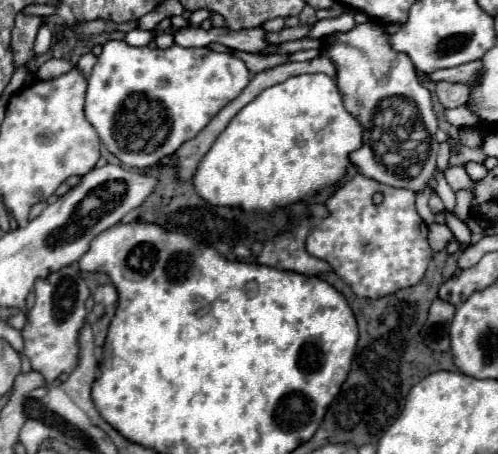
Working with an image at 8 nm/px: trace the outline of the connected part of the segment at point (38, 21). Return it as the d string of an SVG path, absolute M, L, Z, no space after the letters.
M18 13L16 17L16 25L12 29L12 41L10 41L10 49L14 53L14 67L20 69L26 63L30 63L34 59L34 41L36 41L36 33L42 25L42 17L32 17L32 15L24 15Z

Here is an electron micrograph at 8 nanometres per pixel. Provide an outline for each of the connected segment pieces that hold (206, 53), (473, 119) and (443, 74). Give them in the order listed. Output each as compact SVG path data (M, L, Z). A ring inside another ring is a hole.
M108 41L88 77L84 115L100 131L106 149L124 165L148 169L196 137L226 103L240 95L248 79L250 71L240 57L208 47L172 45L168 49L150 49ZM116 107L128 107L134 115L128 121L134 125L120 129Z
M466 107L446 109L444 115L446 115L446 121L456 127L478 127L480 129L480 119L472 111L468 111Z
M472 61L466 65L458 65L452 69L438 69L434 73L430 73L428 77L432 81L452 81L452 83L472 83L476 73L480 71L482 63L480 61Z

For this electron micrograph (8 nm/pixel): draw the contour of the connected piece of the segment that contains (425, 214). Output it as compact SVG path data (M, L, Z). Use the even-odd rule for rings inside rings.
M424 187L418 195L416 195L416 211L418 211L418 215L426 221L426 223L432 223L432 219L430 219L430 209L428 209L428 199L430 199L430 195L432 195L432 189L430 187Z

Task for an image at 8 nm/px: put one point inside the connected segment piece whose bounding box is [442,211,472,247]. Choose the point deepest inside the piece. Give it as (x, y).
(459, 229)

